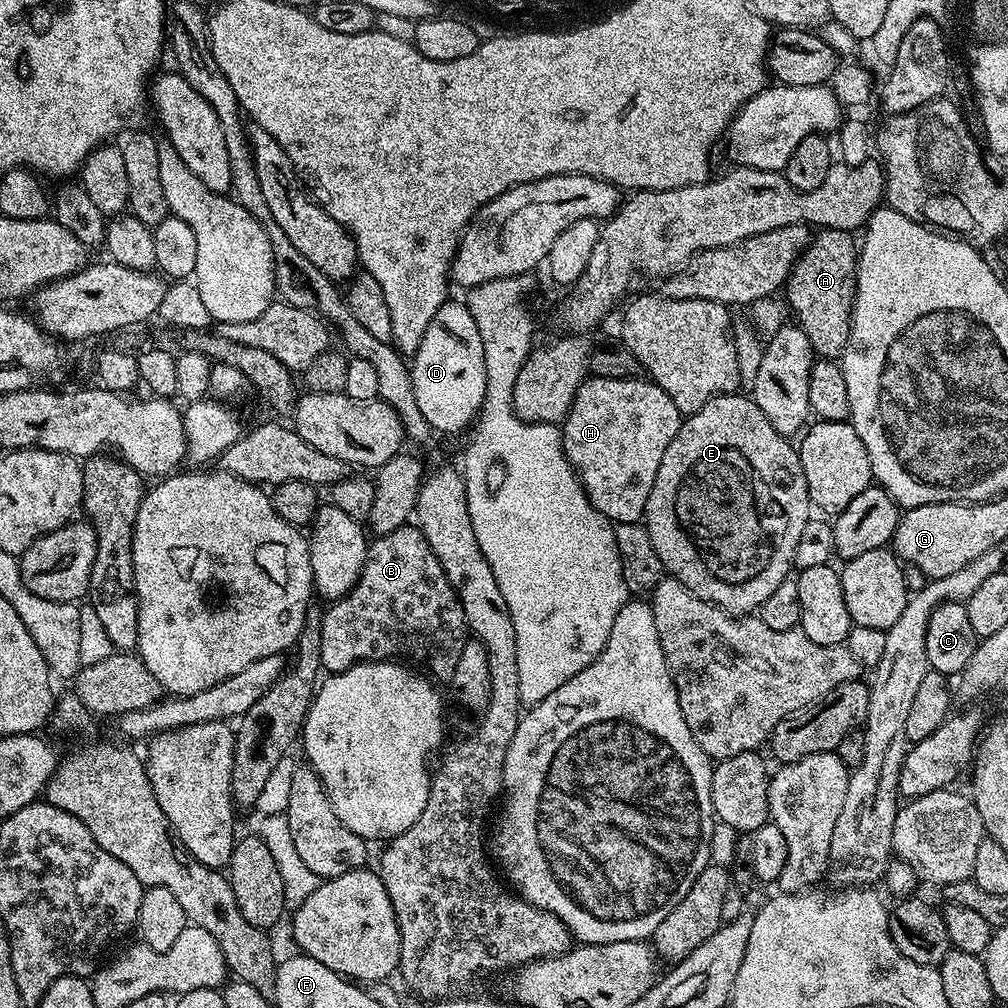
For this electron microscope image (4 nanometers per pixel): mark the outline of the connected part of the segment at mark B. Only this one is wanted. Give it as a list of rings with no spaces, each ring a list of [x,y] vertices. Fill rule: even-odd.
[[[405,526],[385,536],[375,537],[369,543],[368,557],[356,585],[340,600],[331,601],[327,607],[320,627],[320,667],[325,673],[345,672],[350,666],[370,660],[390,660],[403,662],[408,666],[420,666],[416,664],[424,663],[428,667],[427,675],[440,682],[454,678],[458,655],[456,591],[449,586],[434,550],[430,550],[419,528]]]

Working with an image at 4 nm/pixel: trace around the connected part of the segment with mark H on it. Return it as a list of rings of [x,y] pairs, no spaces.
[[[589,375],[585,379],[583,386],[576,391],[574,402],[568,411],[568,417],[562,421],[562,435],[564,437],[564,453],[566,458],[572,463],[576,470],[576,476],[580,479],[584,493],[588,495],[588,501],[601,512],[608,520],[616,524],[635,524],[643,521],[646,502],[650,498],[650,490],[654,486],[654,478],[658,478],[658,466],[662,466],[662,454],[666,454],[666,446],[674,442],[674,434],[678,434],[682,423],[682,413],[674,402],[670,402],[670,394],[662,390],[657,384],[652,383],[648,378],[606,378],[605,376]]]

